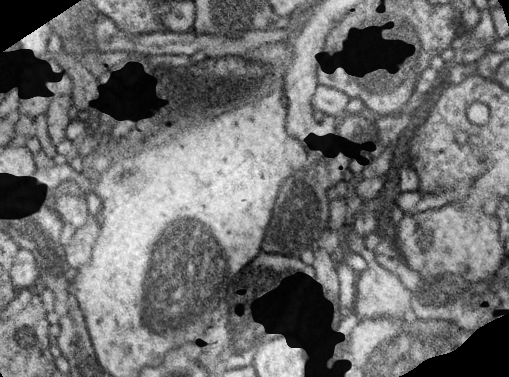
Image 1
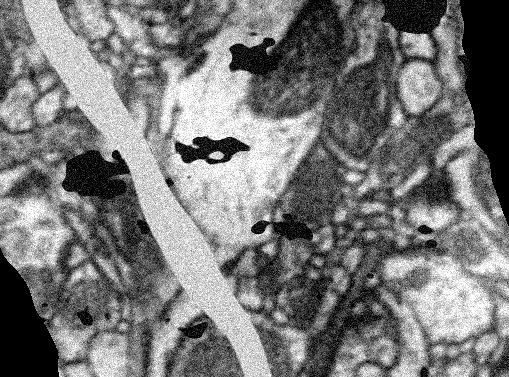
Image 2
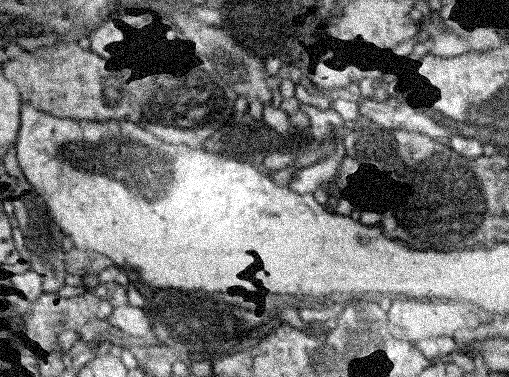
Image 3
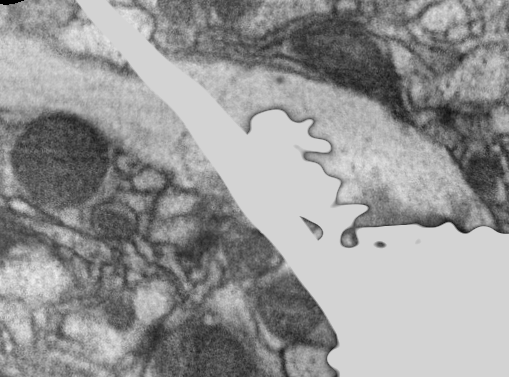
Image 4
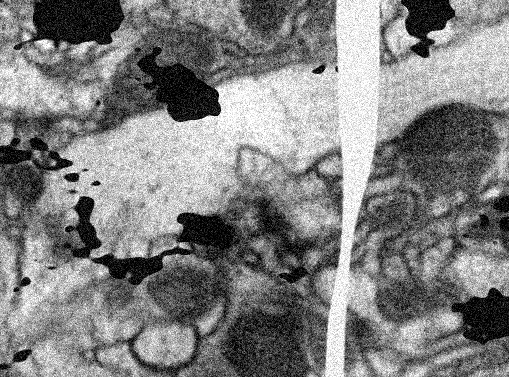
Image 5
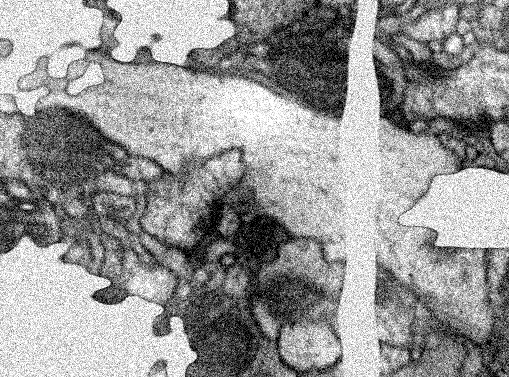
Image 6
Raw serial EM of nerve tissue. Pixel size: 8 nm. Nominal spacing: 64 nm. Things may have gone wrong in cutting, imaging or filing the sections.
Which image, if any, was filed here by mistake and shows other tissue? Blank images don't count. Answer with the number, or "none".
none

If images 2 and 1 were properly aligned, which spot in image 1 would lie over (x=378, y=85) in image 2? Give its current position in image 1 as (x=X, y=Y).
(x=252, y=329)

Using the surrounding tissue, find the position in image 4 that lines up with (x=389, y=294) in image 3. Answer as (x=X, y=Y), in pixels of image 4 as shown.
(x=127, y=75)

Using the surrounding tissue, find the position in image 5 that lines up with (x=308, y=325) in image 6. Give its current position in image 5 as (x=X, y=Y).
(x=164, y=322)

